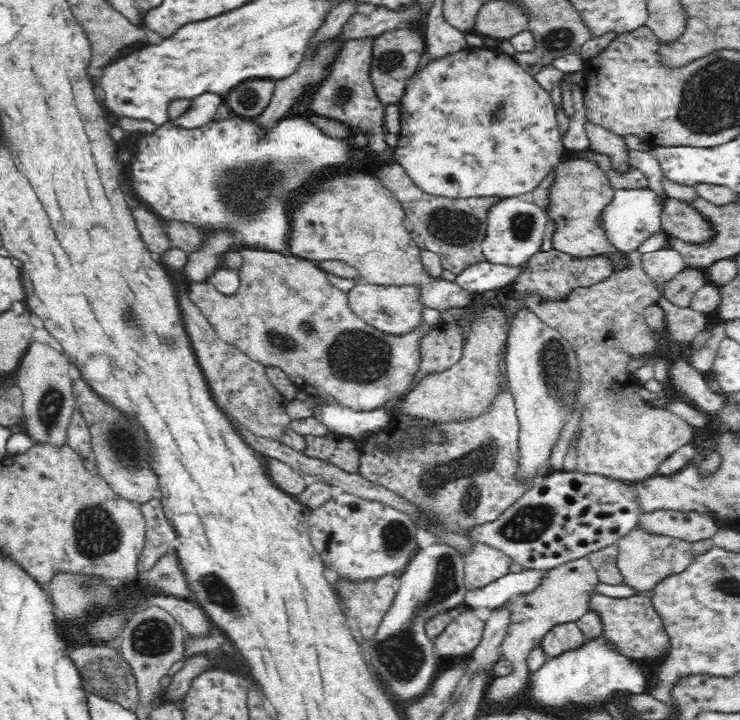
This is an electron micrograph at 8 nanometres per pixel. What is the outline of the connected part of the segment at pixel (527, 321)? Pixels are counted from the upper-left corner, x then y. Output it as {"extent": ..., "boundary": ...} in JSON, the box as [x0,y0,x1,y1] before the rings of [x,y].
{"extent":[506,308,582,484],"boundary":[[[520,308],[512,319],[506,340],[506,380],[514,397],[519,422],[520,466],[515,478],[523,484],[533,484],[536,478],[554,472],[550,465],[552,448],[578,405],[582,375],[570,341],[548,327],[530,308]]]}

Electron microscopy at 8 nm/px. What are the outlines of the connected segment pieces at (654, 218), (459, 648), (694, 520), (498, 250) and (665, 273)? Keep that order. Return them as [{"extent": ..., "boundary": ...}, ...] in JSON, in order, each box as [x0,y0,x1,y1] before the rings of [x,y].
[{"extent":[602,188,662,254],"boundary":[[[649,188],[616,191],[614,200],[602,211],[602,228],[612,246],[622,253],[632,254],[648,237],[662,230],[662,211],[661,200]]]},{"extent":[433,607,485,657],"boundary":[[[460,607],[453,621],[433,639],[435,652],[441,657],[470,654],[479,644],[485,629],[485,622],[478,619],[473,609]]]},{"extent":[638,510,721,543],"boundary":[[[656,510],[640,514],[638,527],[658,535],[680,538],[692,543],[712,538],[721,527],[712,517],[696,511]]]},{"extent":[481,197,549,267],"boundary":[[[511,197],[499,200],[487,217],[487,234],[481,244],[481,255],[494,265],[520,267],[541,251],[549,217],[532,202]]]},{"extent":[641,248,686,294],"boundary":[[[670,248],[643,254],[641,264],[644,271],[657,283],[656,287],[661,294],[663,294],[664,285],[686,268],[682,255]]]}]

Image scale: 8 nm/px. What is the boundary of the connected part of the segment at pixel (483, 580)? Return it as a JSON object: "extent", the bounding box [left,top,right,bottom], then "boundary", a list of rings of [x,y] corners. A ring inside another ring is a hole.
{"extent":[464,543,513,590],"boundary":[[[476,543],[472,546],[470,552],[466,555],[466,567],[464,571],[464,580],[467,590],[476,590],[484,588],[487,584],[498,580],[510,573],[509,566],[513,563],[502,551],[496,548],[490,548],[487,544]]]}

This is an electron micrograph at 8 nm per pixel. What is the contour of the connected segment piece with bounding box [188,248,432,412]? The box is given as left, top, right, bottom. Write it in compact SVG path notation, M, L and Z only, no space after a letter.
M238 248L243 264L238 270L239 289L232 296L222 295L210 282L191 281L188 296L201 309L216 335L226 344L239 348L258 364L281 368L298 386L314 397L327 396L354 412L370 412L404 394L421 361L419 340L432 326L423 322L411 334L400 336L382 333L355 315L348 304L347 292L334 287L317 262L278 252Z

